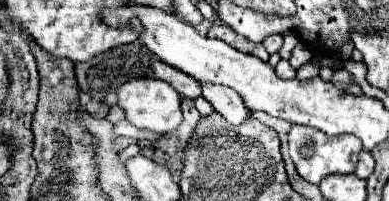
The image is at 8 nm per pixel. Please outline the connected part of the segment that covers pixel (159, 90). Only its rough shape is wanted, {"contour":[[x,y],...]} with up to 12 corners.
{"contour":[[159,79],[117,89],[127,121],[159,135],[183,115],[179,93]]}

